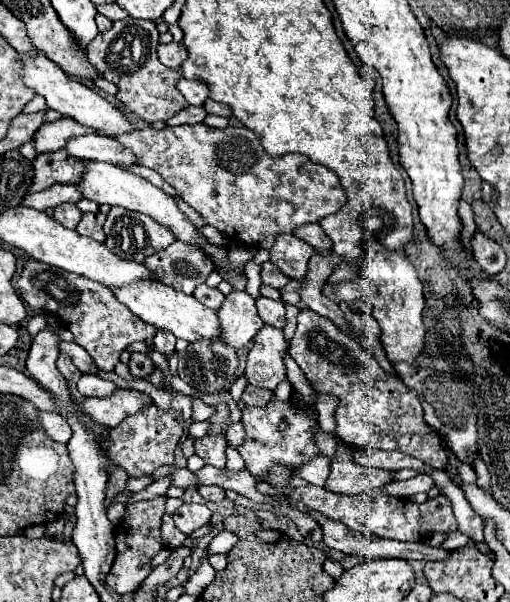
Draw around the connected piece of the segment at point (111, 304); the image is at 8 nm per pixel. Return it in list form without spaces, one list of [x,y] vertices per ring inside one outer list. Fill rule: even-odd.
[[[28,260],[22,268],[22,272],[18,274],[16,278],[16,288],[20,292],[20,298],[36,312],[50,312],[54,314],[58,320],[60,320],[61,326],[67,328],[74,334],[74,342],[78,346],[82,346],[94,360],[94,364],[102,370],[102,372],[112,372],[114,366],[118,364],[118,358],[122,354],[122,350],[136,342],[136,340],[148,340],[148,338],[154,338],[156,334],[156,328],[142,322],[140,318],[136,318],[124,304],[120,304],[114,296],[112,291],[106,286],[92,281],[83,276],[76,275],[74,273],[66,273],[56,266],[48,266],[48,264],[42,264],[38,260]]]

